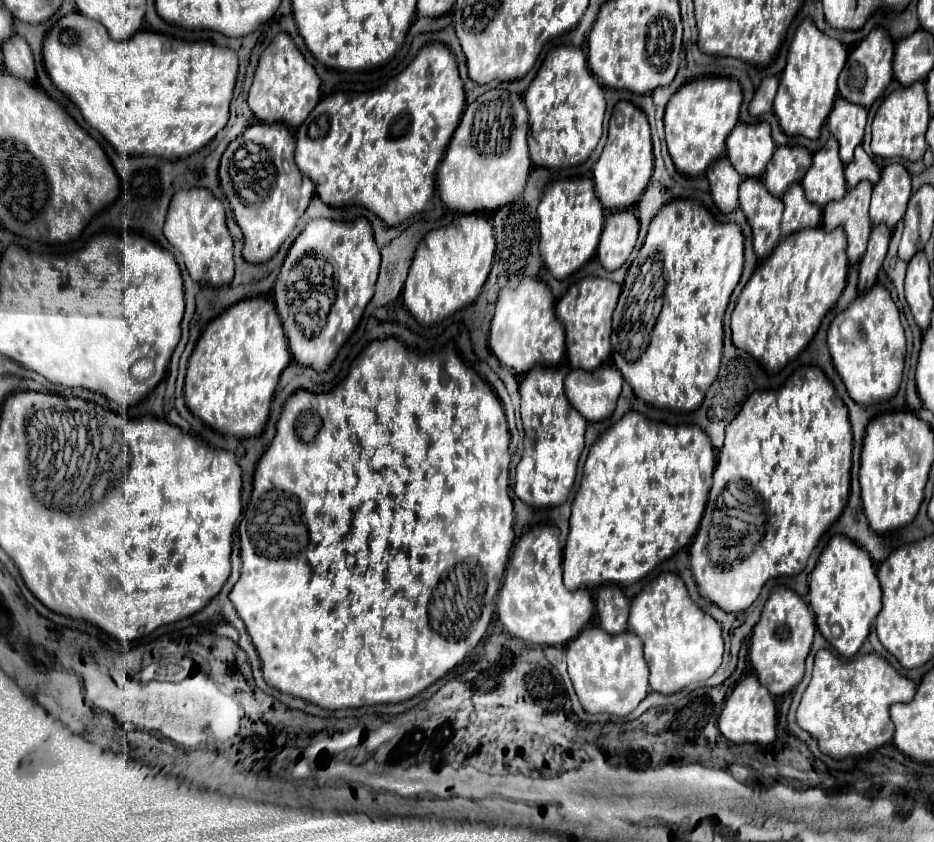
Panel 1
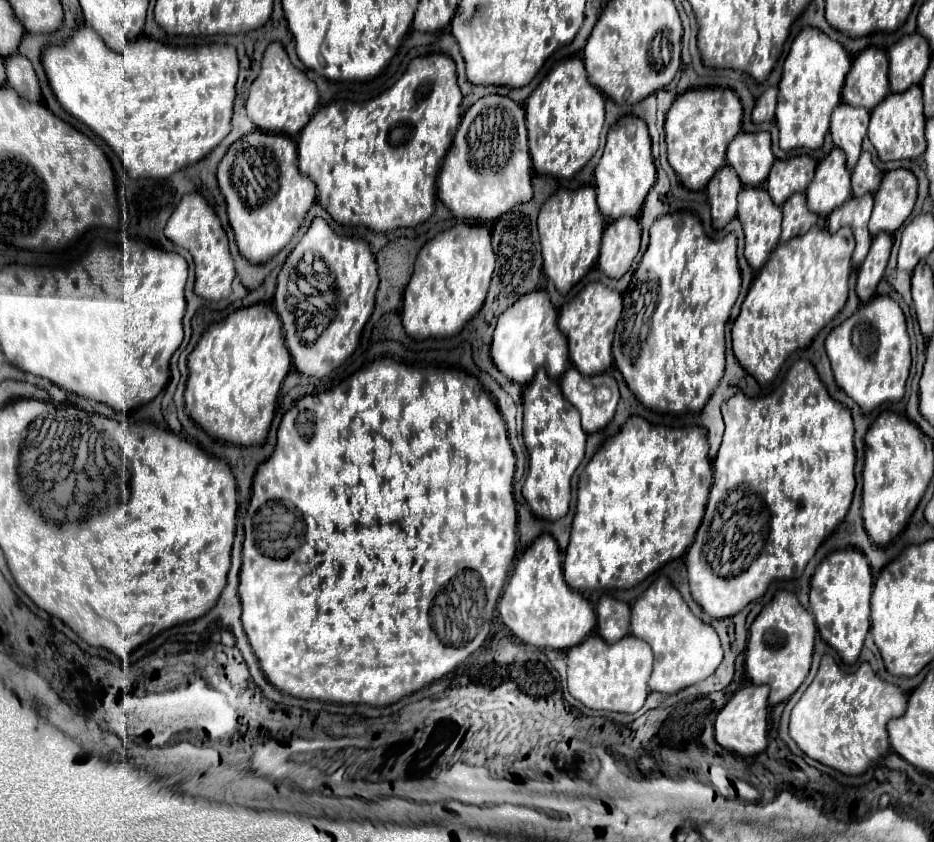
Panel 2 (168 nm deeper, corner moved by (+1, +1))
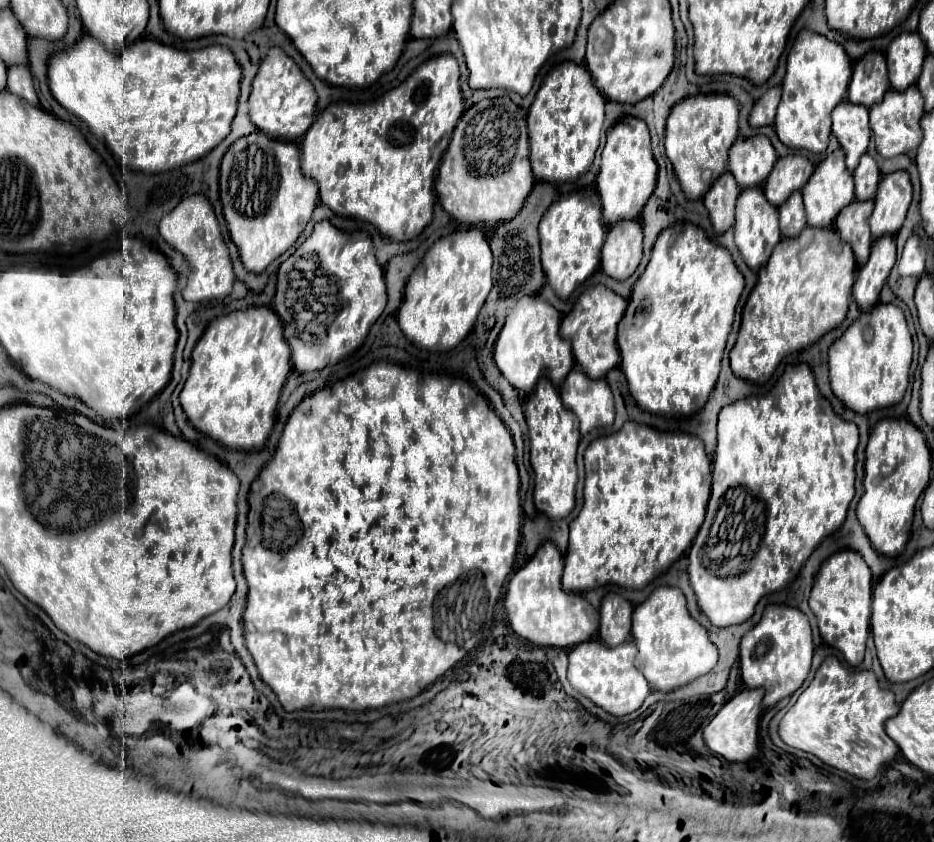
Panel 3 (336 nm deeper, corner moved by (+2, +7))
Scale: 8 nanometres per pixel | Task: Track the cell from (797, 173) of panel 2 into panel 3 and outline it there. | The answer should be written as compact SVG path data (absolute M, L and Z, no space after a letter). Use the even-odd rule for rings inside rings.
M791 154L775 162L765 184L765 196L773 206L781 206L795 190L801 190L811 178L815 166L801 154Z

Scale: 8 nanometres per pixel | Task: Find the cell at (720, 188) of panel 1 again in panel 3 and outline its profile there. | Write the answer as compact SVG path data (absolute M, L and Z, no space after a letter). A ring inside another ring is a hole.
M723 172L711 190L705 194L703 204L709 212L709 218L713 222L715 234L723 234L729 230L735 222L735 202L741 194L741 188L735 182L735 176L731 172Z

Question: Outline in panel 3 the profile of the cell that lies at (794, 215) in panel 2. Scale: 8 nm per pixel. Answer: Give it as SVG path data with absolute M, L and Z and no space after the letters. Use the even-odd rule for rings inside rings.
M801 192L791 194L791 198L779 206L779 228L783 238L793 238L805 228L805 208Z

